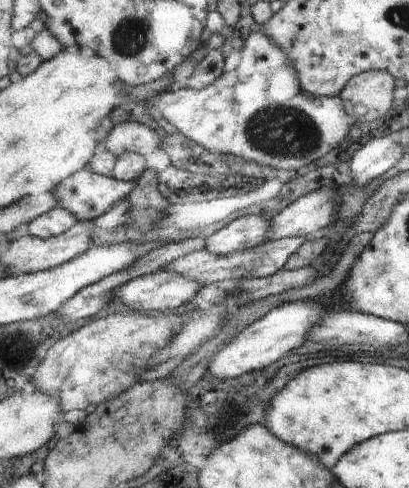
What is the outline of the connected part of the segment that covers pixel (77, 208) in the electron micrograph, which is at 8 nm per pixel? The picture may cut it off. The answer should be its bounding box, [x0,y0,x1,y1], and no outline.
[54,169,138,222]

